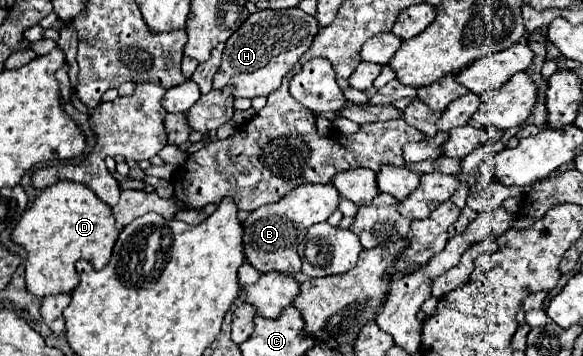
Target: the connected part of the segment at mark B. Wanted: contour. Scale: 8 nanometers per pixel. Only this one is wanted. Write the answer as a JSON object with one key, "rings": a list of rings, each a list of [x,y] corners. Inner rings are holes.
{"rings":[[[305,183],[293,189],[289,195],[285,195],[281,201],[255,209],[243,221],[243,227],[245,227],[243,245],[245,245],[247,261],[263,273],[267,271],[279,271],[279,273],[291,273],[291,275],[299,273],[301,271],[301,259],[297,255],[299,243],[305,239],[307,229],[311,225],[327,221],[333,215],[333,211],[339,209],[339,199],[341,199],[339,191],[335,189],[333,183],[327,183],[327,185]]]}

